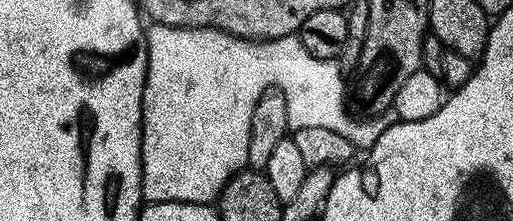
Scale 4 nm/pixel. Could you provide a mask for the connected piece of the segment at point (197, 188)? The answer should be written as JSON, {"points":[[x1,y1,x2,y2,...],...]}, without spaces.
{"points":[[162,23,150,26,145,37,147,49,147,77,143,89,143,105,141,106,141,197,146,204,161,202,187,202,212,204,220,196,222,189,231,181,231,177,237,174,248,164,247,149,251,141,251,113,255,105,265,95,266,91,276,88,287,101,287,121,293,131,306,128,331,129,339,136,345,137,353,143,354,148,368,149,383,137,383,133,389,128,390,120,385,117,357,117,352,119,345,112,347,107,347,83,341,80,343,67,340,62,332,59,316,59,301,44,300,38,286,37,284,39,243,39,240,35,232,35,221,31,218,27,168,27]]}

